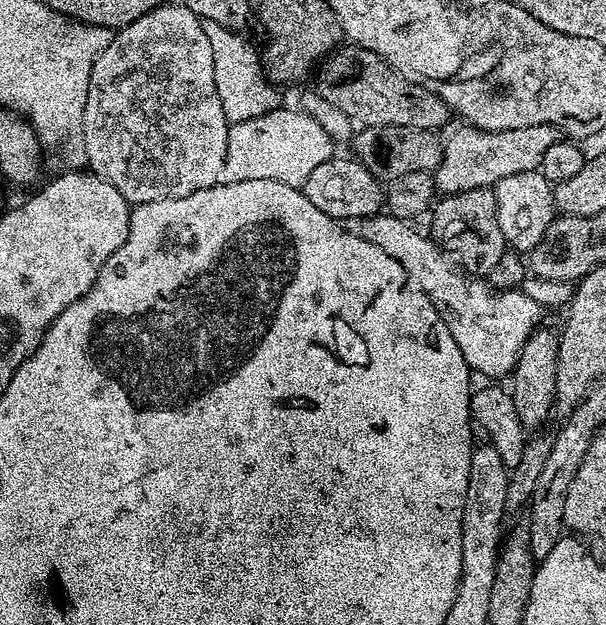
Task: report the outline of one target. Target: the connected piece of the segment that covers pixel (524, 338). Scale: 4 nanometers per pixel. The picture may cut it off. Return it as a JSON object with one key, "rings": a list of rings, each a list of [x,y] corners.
{"rings":[[[379,214],[352,219],[346,226],[356,236],[386,250],[390,258],[404,267],[408,279],[427,294],[446,326],[450,326],[450,334],[454,334],[454,342],[458,342],[458,350],[462,350],[473,373],[507,377],[516,367],[518,354],[541,323],[542,308],[523,290],[497,291],[487,279],[465,272],[431,235],[423,236],[414,224]]]}

